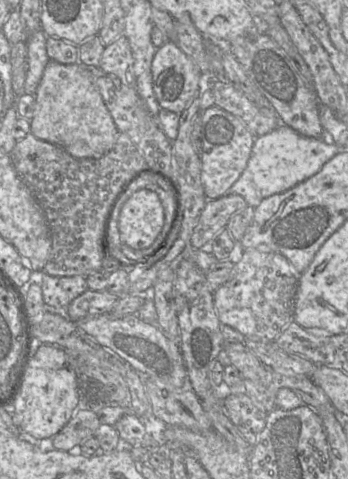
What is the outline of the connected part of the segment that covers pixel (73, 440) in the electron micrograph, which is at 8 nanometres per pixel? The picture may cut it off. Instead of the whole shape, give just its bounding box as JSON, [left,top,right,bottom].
[52,409,101,452]

